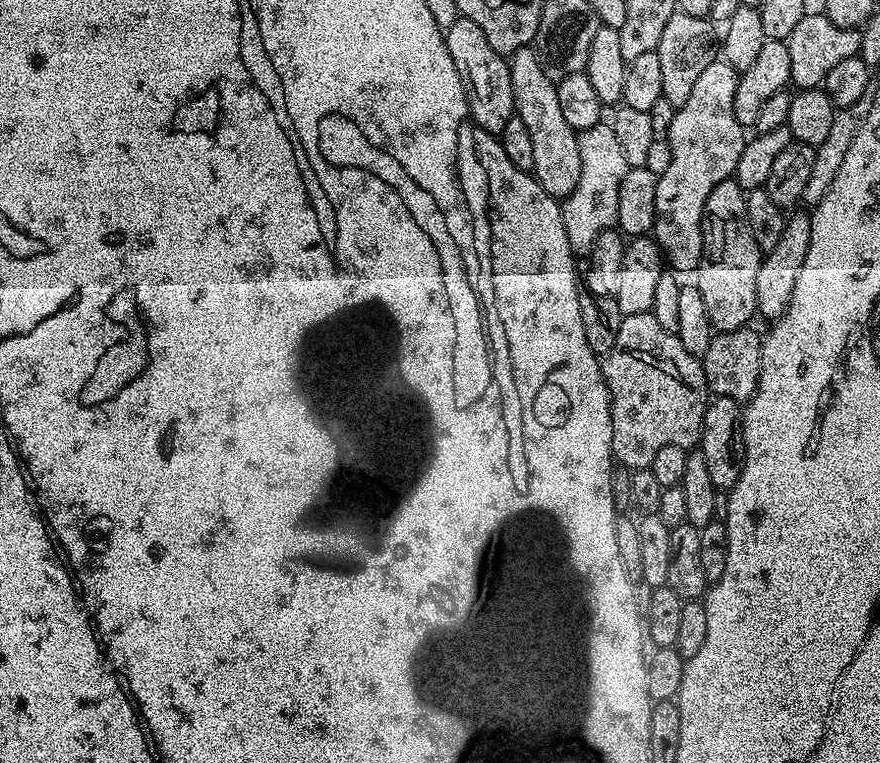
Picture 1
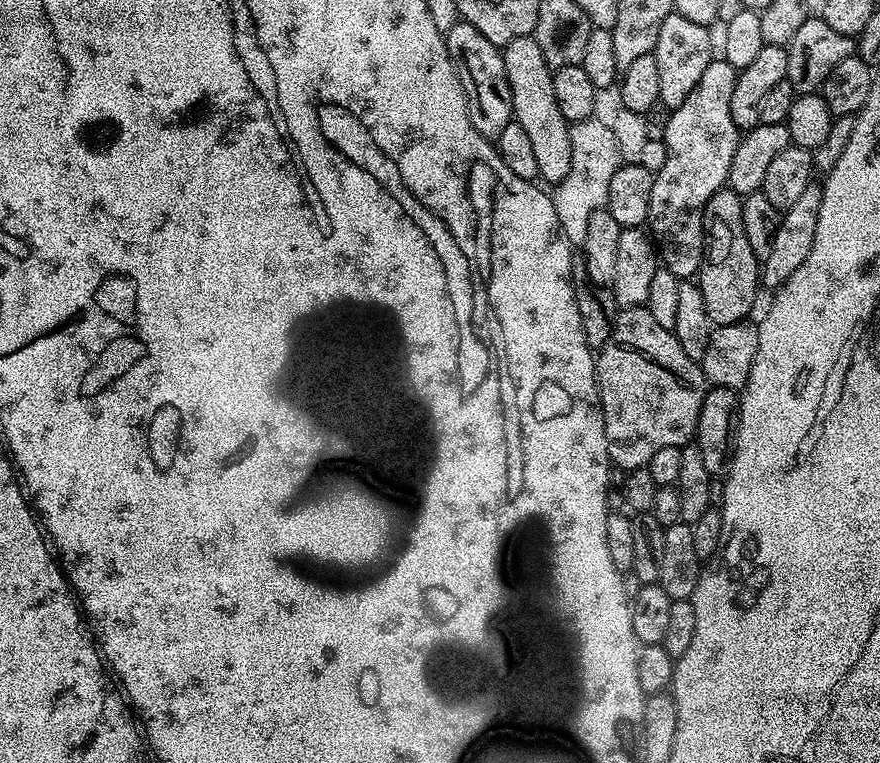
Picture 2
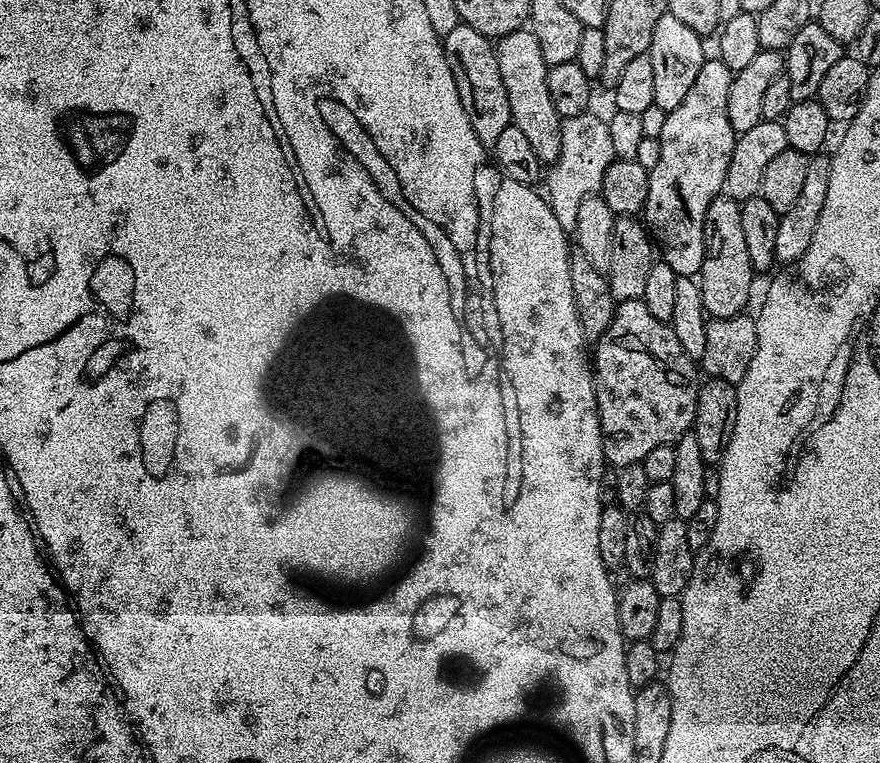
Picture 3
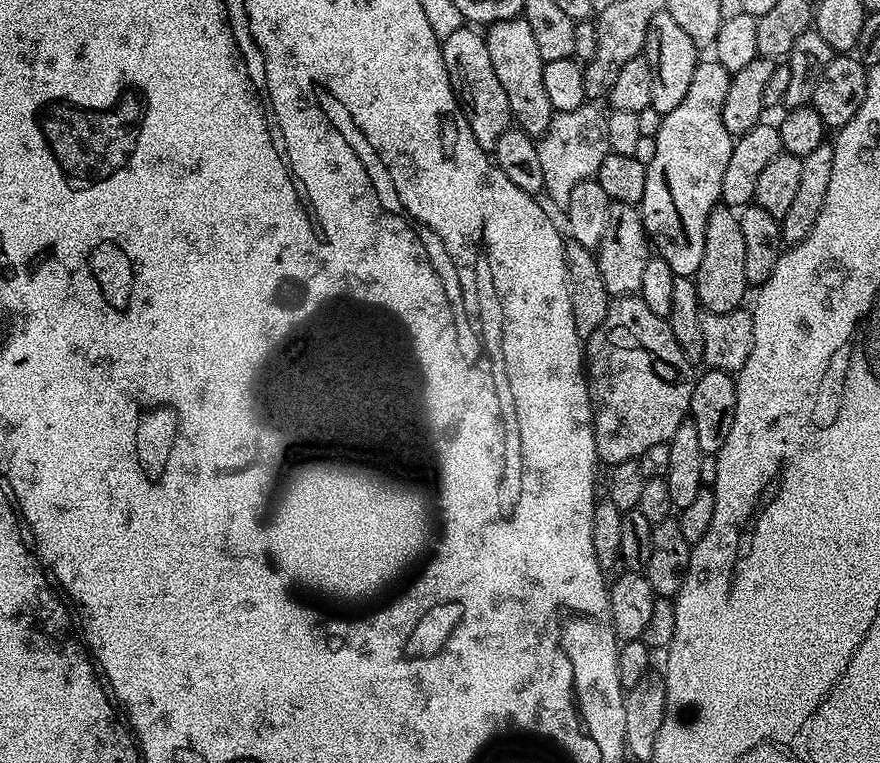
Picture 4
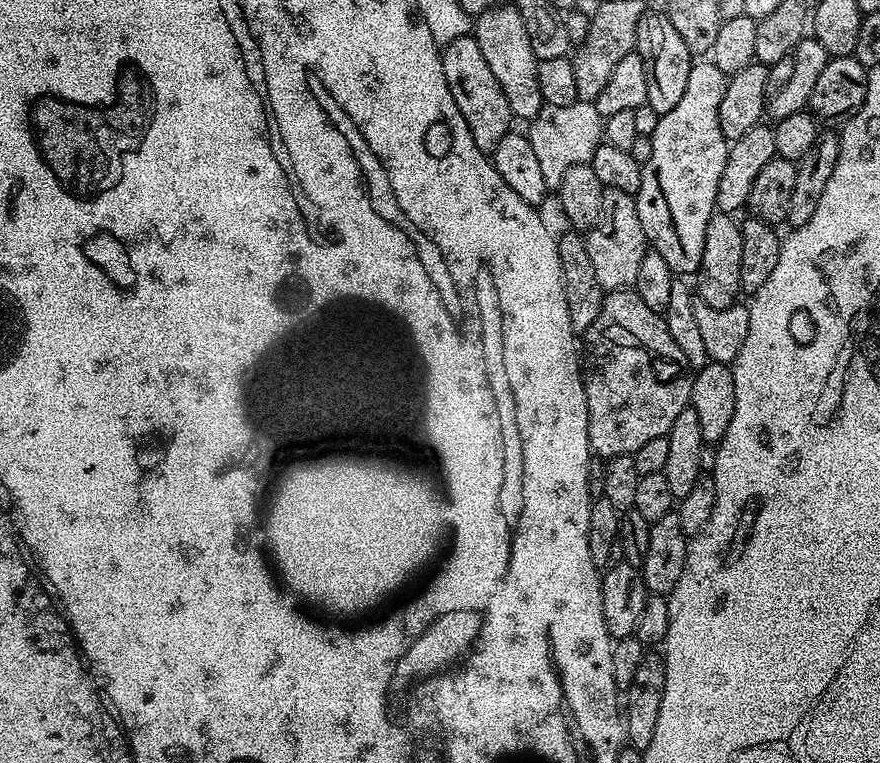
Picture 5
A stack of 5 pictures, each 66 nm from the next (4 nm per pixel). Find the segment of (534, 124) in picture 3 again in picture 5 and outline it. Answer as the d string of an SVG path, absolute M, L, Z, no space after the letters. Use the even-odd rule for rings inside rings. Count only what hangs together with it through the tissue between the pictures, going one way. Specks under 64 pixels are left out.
M504 2L499 8L479 13L474 20L474 35L490 71L494 78L498 78L498 86L502 86L502 94L506 94L506 102L510 102L513 117L523 122L533 120L545 102L542 90L538 90L538 61L530 46L530 38L526 35L522 14L518 14L515 3Z

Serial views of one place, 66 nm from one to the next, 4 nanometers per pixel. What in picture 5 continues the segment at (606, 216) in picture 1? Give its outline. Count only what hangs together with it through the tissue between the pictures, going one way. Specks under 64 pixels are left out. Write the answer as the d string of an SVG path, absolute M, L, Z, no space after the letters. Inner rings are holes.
M577 100L570 106L545 104L540 109L540 113L527 125L526 135L530 146L534 146L534 155L538 157L538 162L542 166L542 174L546 177L546 186L550 190L556 190L559 189L566 170L570 170L570 166L578 166L591 161L594 150L598 150L598 146L604 140L604 120L598 114L595 103L587 104Z

